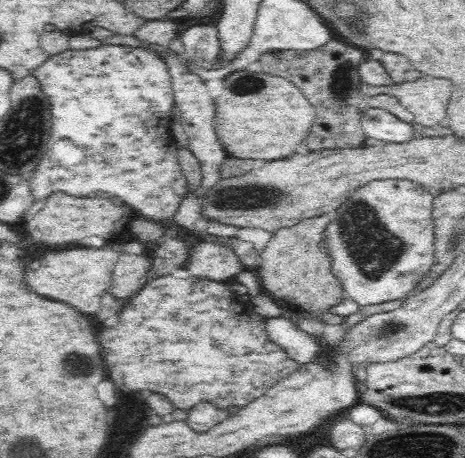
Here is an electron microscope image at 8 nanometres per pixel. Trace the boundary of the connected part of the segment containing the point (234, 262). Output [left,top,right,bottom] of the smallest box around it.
[184,239,246,282]

